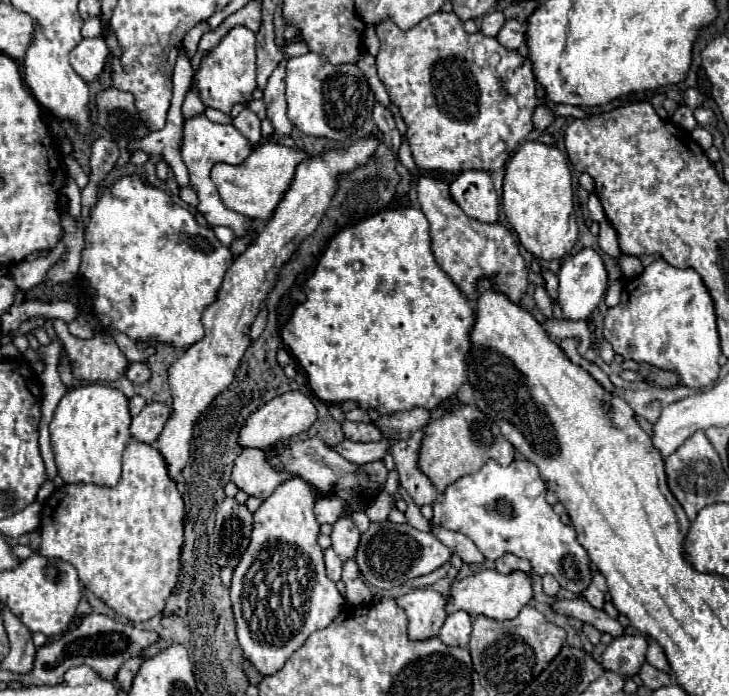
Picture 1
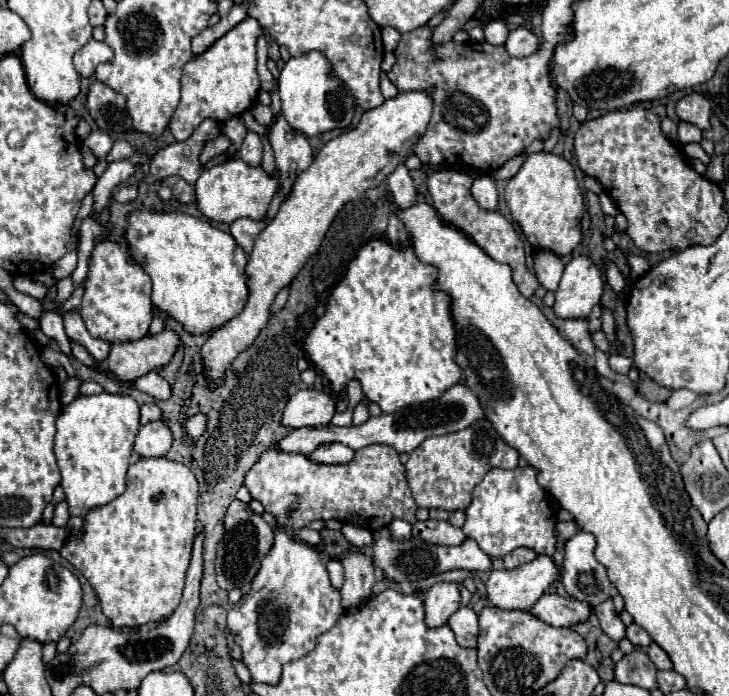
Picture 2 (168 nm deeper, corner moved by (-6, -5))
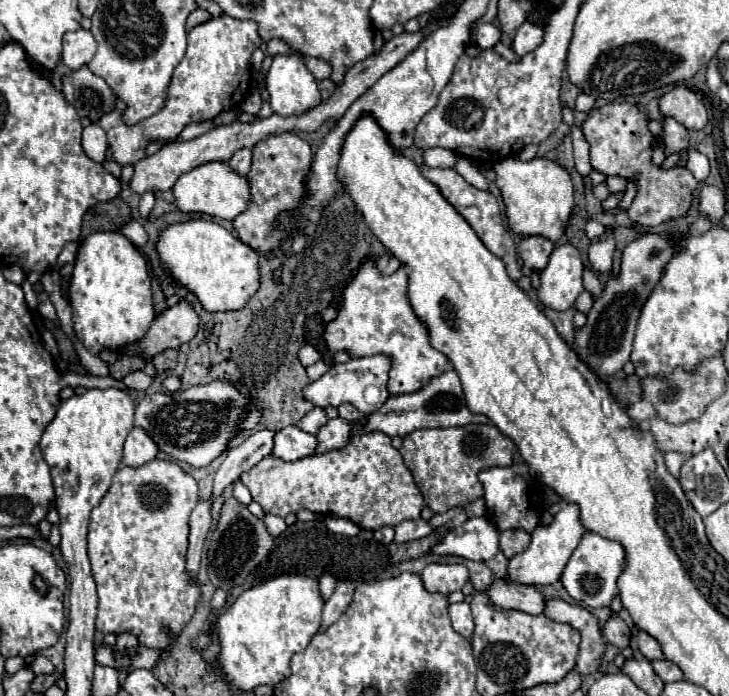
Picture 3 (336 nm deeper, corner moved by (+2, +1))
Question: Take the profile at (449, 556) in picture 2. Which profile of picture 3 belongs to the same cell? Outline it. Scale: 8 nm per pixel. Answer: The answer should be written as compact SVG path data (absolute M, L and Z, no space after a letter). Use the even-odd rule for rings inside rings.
M469 518L433 546L431 552L487 562L499 552L499 532L491 526L491 522L487 522L487 518Z

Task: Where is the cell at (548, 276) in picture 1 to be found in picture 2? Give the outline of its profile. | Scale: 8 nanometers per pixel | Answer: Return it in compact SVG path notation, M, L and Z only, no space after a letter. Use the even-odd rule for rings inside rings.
M537 252L537 258L535 258L535 274L537 274L537 280L543 288L555 292L557 286L559 286L559 280L561 280L561 274L563 274L563 262L557 254L553 252Z

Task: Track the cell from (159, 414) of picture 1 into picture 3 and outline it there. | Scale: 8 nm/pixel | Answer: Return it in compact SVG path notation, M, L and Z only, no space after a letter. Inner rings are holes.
M133 428L125 440L123 464L125 466L143 466L157 456L155 442L145 434L143 428Z

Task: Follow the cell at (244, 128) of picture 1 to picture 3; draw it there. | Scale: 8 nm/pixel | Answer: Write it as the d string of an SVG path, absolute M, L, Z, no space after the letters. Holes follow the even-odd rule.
M247 148L237 150L237 152L231 156L229 166L231 166L231 170L235 170L237 174L245 176L245 174L249 172L249 168L251 168L251 150L247 150Z

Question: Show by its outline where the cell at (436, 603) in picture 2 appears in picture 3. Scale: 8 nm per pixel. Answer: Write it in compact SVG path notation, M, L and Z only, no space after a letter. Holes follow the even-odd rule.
M429 564L421 572L421 578L429 592L449 594L463 588L469 580L469 570L463 564Z

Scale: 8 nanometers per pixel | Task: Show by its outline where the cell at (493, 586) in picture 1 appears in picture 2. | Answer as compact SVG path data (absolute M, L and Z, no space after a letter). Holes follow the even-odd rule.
M537 556L533 562L523 564L515 570L493 570L489 580L485 582L487 604L499 610L531 610L555 580L557 580L557 568L549 556Z

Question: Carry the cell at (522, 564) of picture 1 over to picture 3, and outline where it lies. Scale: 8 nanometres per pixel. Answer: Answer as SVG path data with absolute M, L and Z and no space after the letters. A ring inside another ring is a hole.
M505 530L501 532L501 550L507 558L523 552L531 542L531 534L525 530Z

